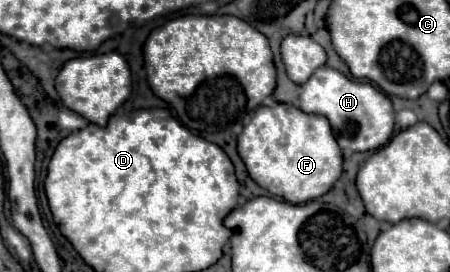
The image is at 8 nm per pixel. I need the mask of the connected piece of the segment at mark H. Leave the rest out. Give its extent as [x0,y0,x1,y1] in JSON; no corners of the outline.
[299,65,395,151]

